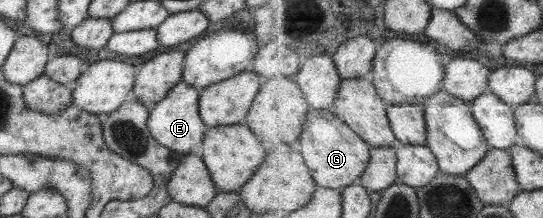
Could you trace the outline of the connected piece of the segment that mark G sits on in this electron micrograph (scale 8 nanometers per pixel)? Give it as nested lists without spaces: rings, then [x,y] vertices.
[[[311,109],[309,119],[305,123],[303,131],[303,149],[305,161],[309,163],[313,177],[317,184],[329,189],[341,190],[359,182],[364,171],[368,169],[368,163],[372,159],[372,148],[356,131],[337,116],[333,109],[319,111]]]

